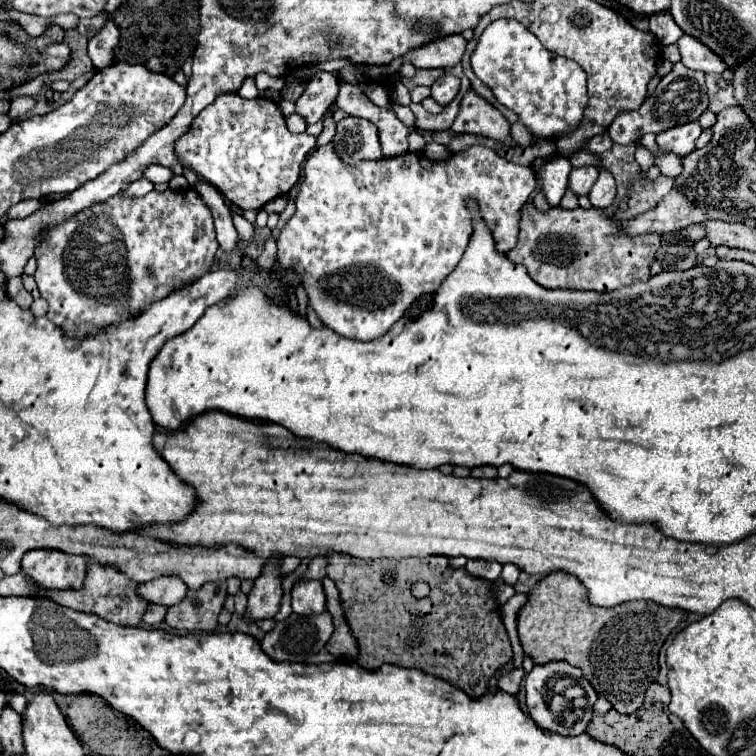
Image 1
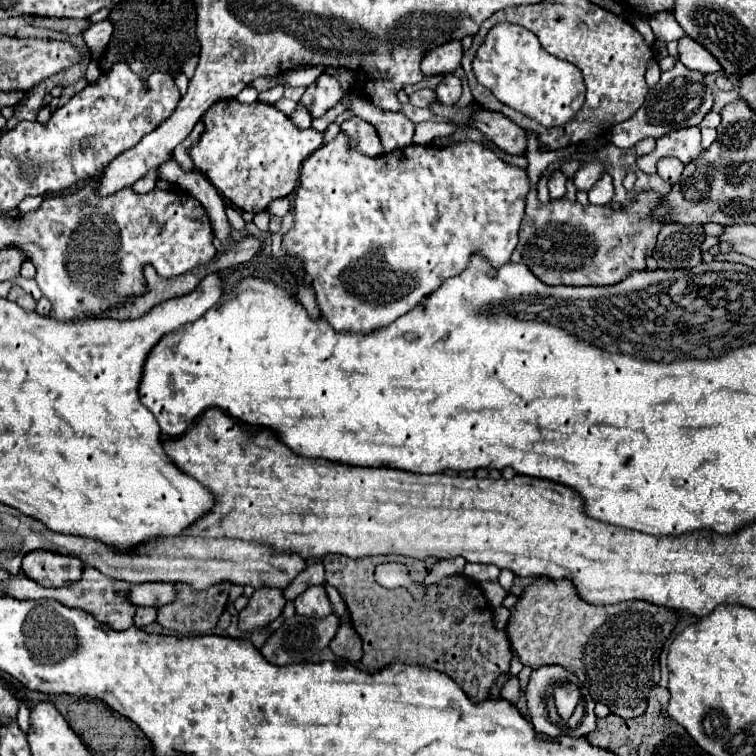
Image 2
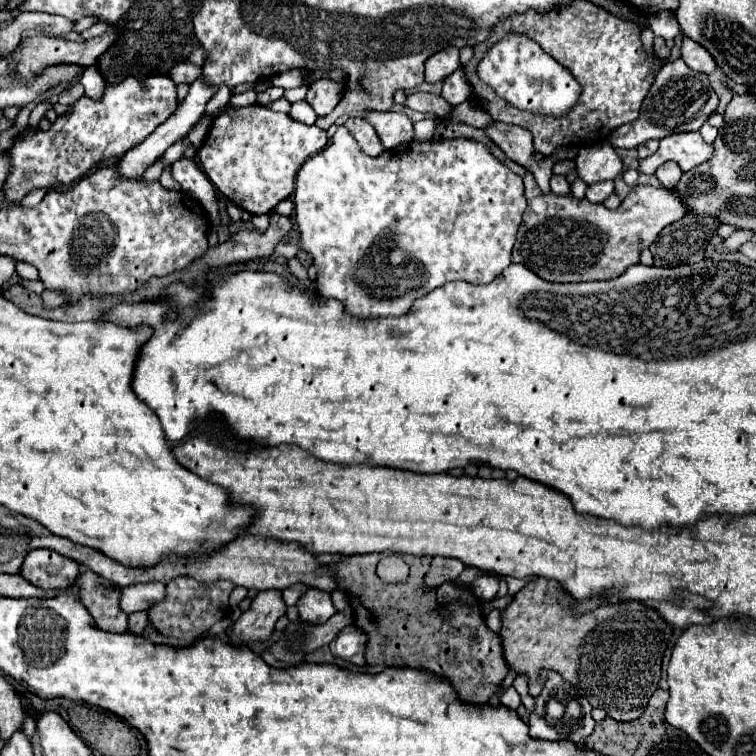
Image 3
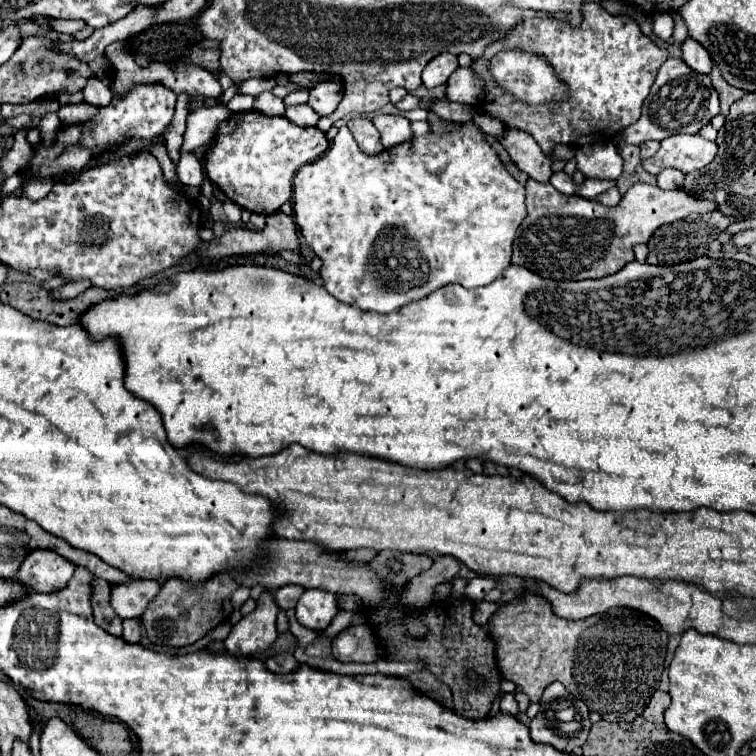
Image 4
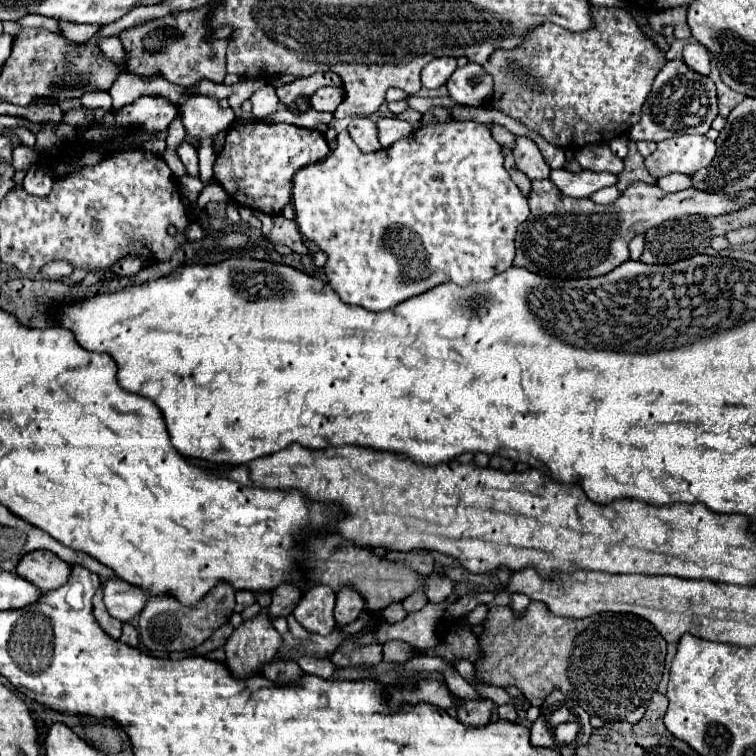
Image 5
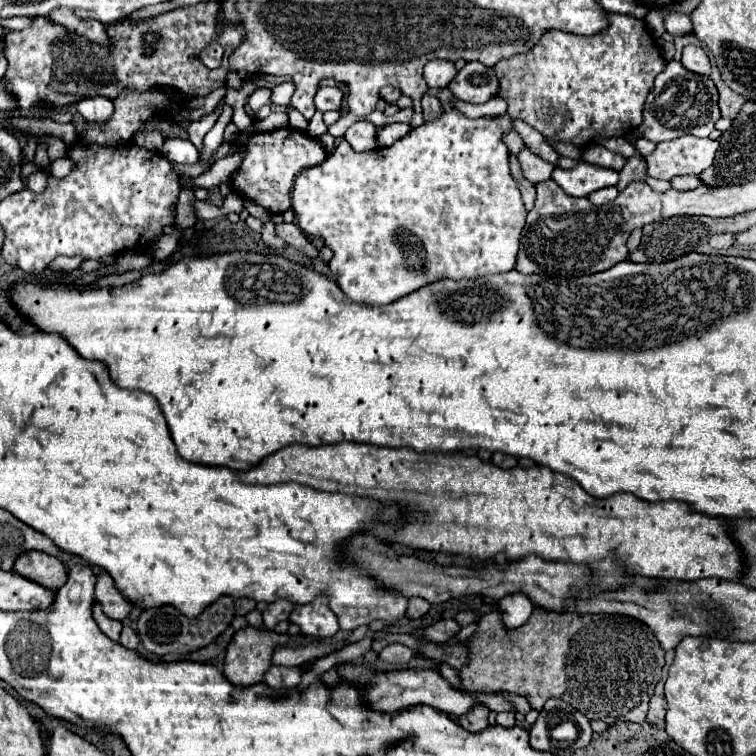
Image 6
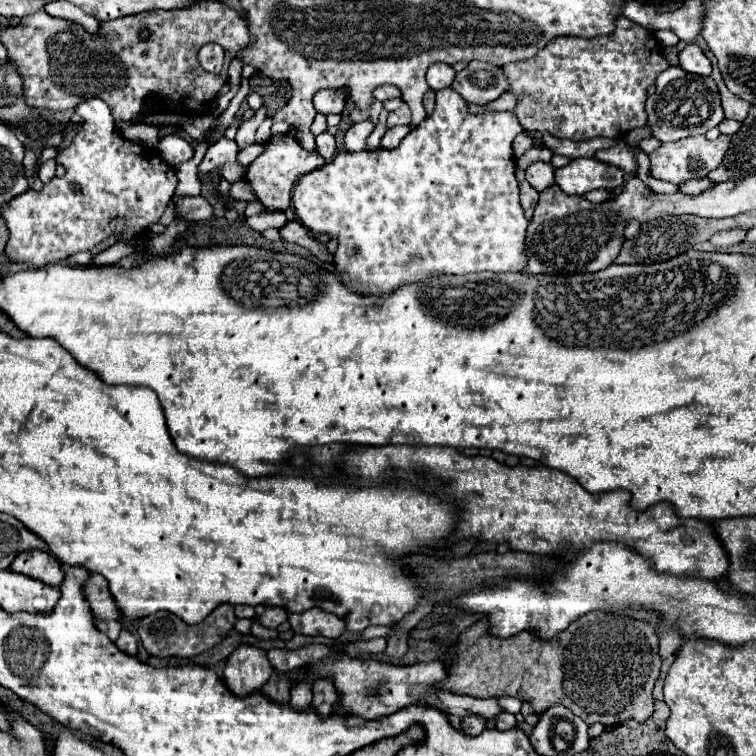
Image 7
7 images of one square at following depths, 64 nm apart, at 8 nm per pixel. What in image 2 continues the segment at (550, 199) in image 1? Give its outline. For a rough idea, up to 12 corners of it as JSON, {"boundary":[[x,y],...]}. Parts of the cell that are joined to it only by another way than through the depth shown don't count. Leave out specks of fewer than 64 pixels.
{"boundary":[[554,170],[548,176],[552,200],[564,198],[566,174]]}

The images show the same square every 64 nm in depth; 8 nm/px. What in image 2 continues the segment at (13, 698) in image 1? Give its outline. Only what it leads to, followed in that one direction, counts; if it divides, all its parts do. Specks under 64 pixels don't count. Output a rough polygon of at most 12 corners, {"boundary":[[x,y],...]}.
{"boundary":[[19,705],[17,722],[27,733],[30,728],[30,706]]}

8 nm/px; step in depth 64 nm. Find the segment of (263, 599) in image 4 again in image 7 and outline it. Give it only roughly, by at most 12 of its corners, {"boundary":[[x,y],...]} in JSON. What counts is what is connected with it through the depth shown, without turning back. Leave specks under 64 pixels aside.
{"boundary":[[238,644],[224,668],[226,686],[246,696],[270,678],[266,650]]}

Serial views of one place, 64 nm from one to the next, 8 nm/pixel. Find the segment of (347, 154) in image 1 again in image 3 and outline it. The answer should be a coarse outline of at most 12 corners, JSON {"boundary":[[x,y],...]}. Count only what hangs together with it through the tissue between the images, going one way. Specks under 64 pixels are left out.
{"boundary":[[360,116],[348,118],[360,150],[368,156],[384,152],[376,130]]}

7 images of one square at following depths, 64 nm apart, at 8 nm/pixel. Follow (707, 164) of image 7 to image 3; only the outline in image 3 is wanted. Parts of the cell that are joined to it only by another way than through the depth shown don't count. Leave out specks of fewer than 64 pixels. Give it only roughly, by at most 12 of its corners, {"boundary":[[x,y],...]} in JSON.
{"boundary":[[700,132],[660,140],[652,156],[640,160],[640,172],[654,174],[668,160],[688,172],[712,156]]}

